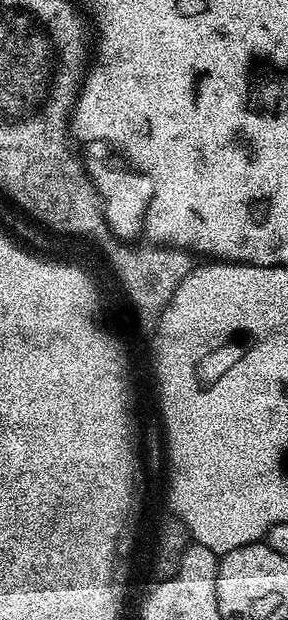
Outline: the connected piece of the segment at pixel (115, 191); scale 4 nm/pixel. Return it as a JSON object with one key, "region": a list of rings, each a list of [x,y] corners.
{"region":[[[105,141],[86,142],[81,150],[82,166],[103,201],[102,210],[109,230],[114,237],[131,242],[144,233],[147,208],[154,194],[154,181],[133,167],[121,168],[111,163],[111,156],[111,147]]]}

